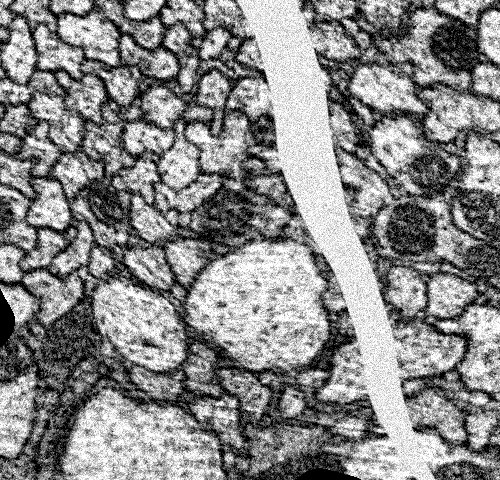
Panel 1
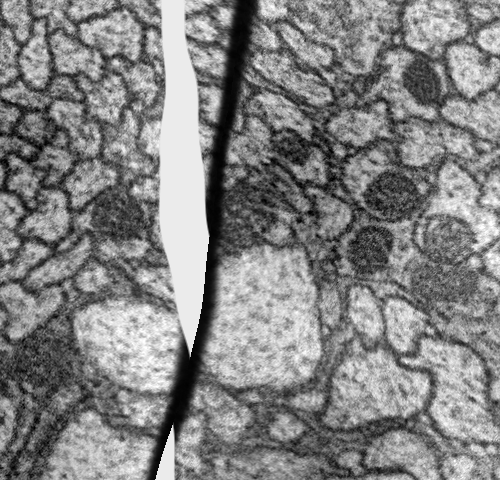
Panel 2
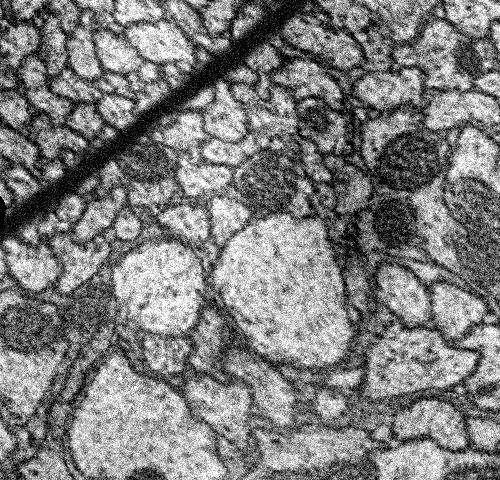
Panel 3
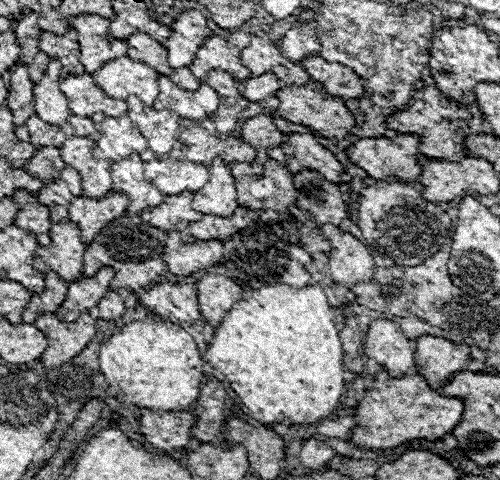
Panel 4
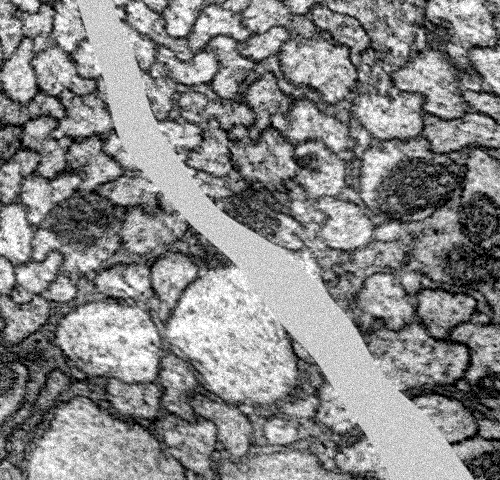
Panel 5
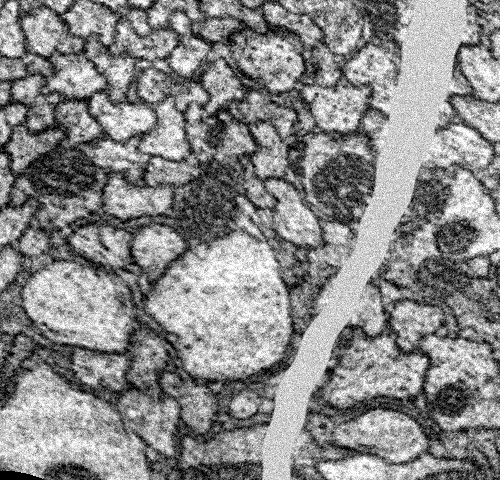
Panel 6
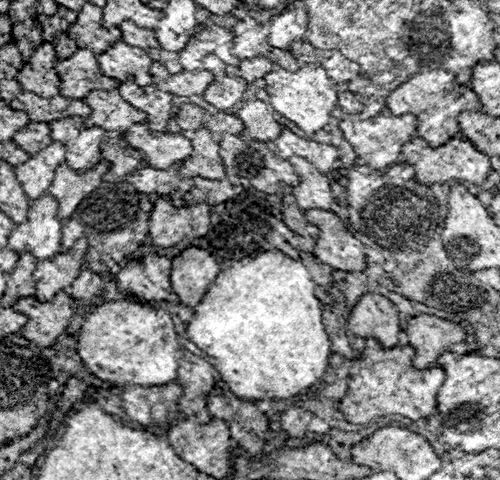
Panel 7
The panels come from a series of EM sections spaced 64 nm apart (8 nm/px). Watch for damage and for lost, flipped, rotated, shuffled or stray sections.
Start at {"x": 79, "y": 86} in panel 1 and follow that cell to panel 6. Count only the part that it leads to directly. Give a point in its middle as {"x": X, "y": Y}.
{"x": 76, "y": 78}

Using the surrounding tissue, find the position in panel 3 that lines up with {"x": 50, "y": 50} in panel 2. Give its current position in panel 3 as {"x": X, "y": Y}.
{"x": 95, "y": 44}

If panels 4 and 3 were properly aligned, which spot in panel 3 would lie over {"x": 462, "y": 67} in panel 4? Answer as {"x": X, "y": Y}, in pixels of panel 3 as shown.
{"x": 475, "y": 2}

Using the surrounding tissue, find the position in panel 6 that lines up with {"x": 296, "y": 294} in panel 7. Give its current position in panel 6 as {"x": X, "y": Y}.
{"x": 265, "y": 277}

